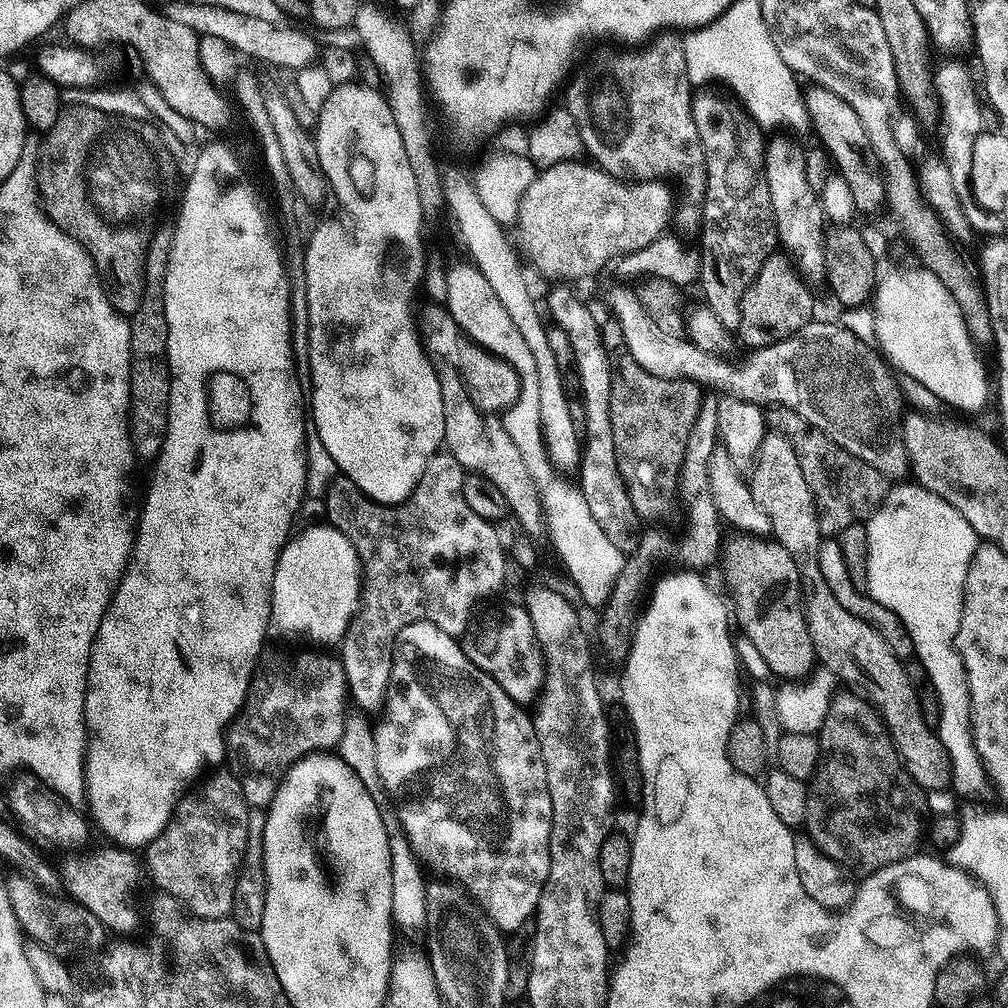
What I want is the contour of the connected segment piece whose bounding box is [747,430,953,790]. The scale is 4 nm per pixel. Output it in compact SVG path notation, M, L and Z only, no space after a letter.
M775 430L765 435L747 481L754 502L758 502L758 506L766 510L766 518L770 518L775 543L781 544L790 558L794 558L794 566L798 566L804 617L808 620L808 633L817 661L872 705L890 734L904 768L921 789L951 785L952 764L933 725L922 718L918 688L908 674L905 661L898 659L862 618L854 618L850 610L845 610L838 598L834 598L830 586L826 586L826 578L822 578L822 570L818 567L822 533L816 503L810 486L806 486L806 478L802 478L798 454L794 454L794 446L785 436Z

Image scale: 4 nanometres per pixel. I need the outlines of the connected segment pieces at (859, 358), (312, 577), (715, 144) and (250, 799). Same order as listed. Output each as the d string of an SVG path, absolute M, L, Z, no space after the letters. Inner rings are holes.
M816 318L801 332L795 332L782 342L751 349L747 353L748 357L737 368L731 368L728 364L715 364L712 361L715 360L713 353L693 347L690 350L688 379L701 386L713 384L716 388L728 388L724 390L743 400L753 400L761 406L783 406L794 410L811 428L829 436L838 446L854 454L854 458L862 458L862 462L874 466L879 472L893 474L892 472L908 468L902 435L902 411L900 412L902 397L896 388L896 379L885 361L868 348L871 347L850 334L843 323L831 324L828 320Z
M312 522L304 527L280 551L274 570L270 624L284 636L301 636L313 640L316 646L336 646L347 635L362 605L360 556L339 528L327 522Z
M700 94L692 97L694 126L698 126L698 138L704 147L704 155L710 158L710 179L706 188L718 192L748 192L748 184L752 184L752 179L762 176L761 160L766 136L743 107L728 100Z
M312 650L316 652L271 652L265 651L261 655L260 660L256 663L256 669L252 672L252 681L248 683L248 693L244 699L244 704L240 708L240 713L237 714L236 719L232 721L226 733L226 748L229 753L236 755L236 760L240 763L239 771L242 773L240 785L244 791L244 800L253 809L260 808L260 810L267 809L271 804L274 794L278 790L278 786L284 781L290 769L293 768L304 756L311 756L313 753L327 753L329 750L335 749L339 745L344 730L344 722L346 719L346 711L344 712L344 700L349 699L348 694L348 679L344 673L344 665L340 663L335 655L327 656L327 651Z

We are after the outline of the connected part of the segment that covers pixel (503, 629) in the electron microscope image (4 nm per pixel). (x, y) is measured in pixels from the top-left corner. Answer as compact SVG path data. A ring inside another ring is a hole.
M523 603L510 605L508 616L500 621L486 621L476 641L467 645L466 651L470 662L474 662L478 670L490 674L490 678L494 678L494 682L498 682L498 686L502 686L516 704L532 706L540 700L544 686L544 655L538 634L534 634L534 622L530 622L530 614Z

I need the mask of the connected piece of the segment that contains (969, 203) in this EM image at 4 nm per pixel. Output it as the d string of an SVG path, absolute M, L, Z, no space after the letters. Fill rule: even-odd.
M936 68L932 77L934 95L938 101L938 117L940 116L940 148L944 151L942 163L946 169L947 183L952 183L952 192L960 199L964 207L964 216L968 224L976 232L985 232L988 238L1001 235L1002 220L999 215L983 209L975 201L971 188L971 162L974 159L974 142L980 133L985 131L984 112L981 97L978 95L978 84L972 81L968 72L962 74L946 74L942 68ZM976 92L977 96L976 97ZM980 104L981 108L980 109Z

